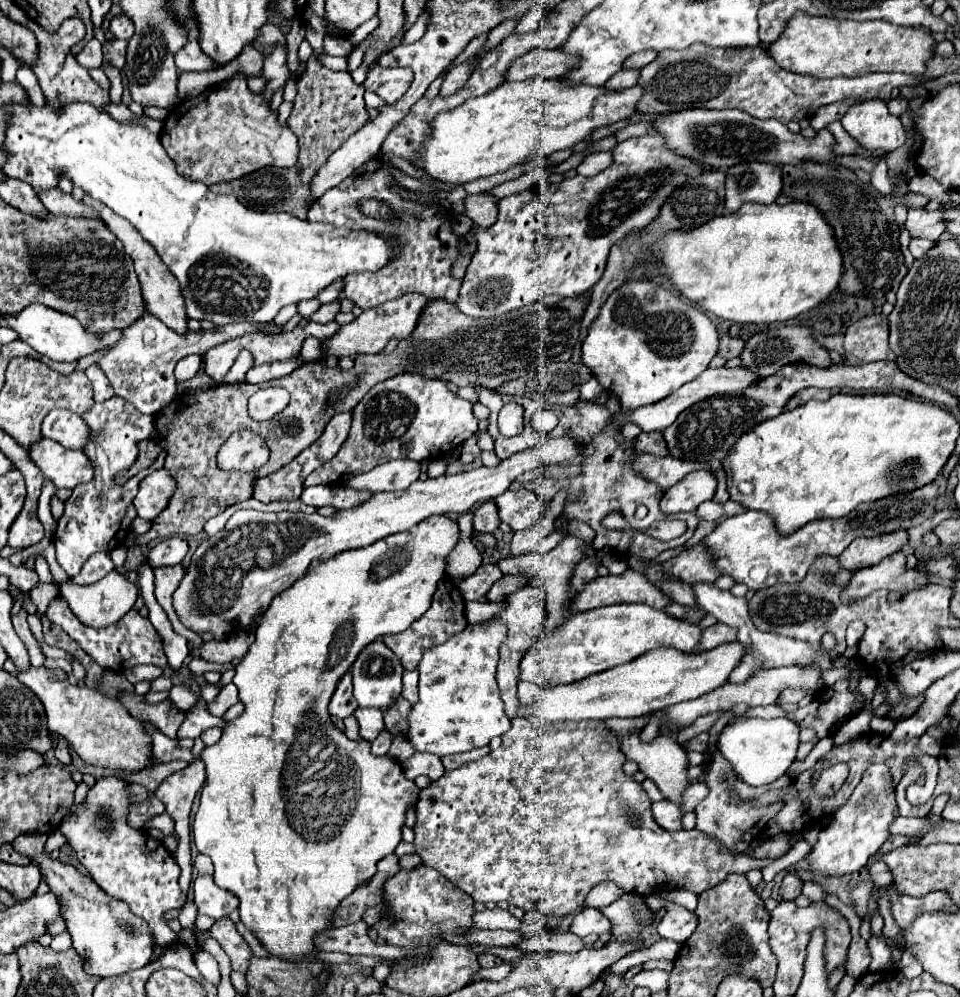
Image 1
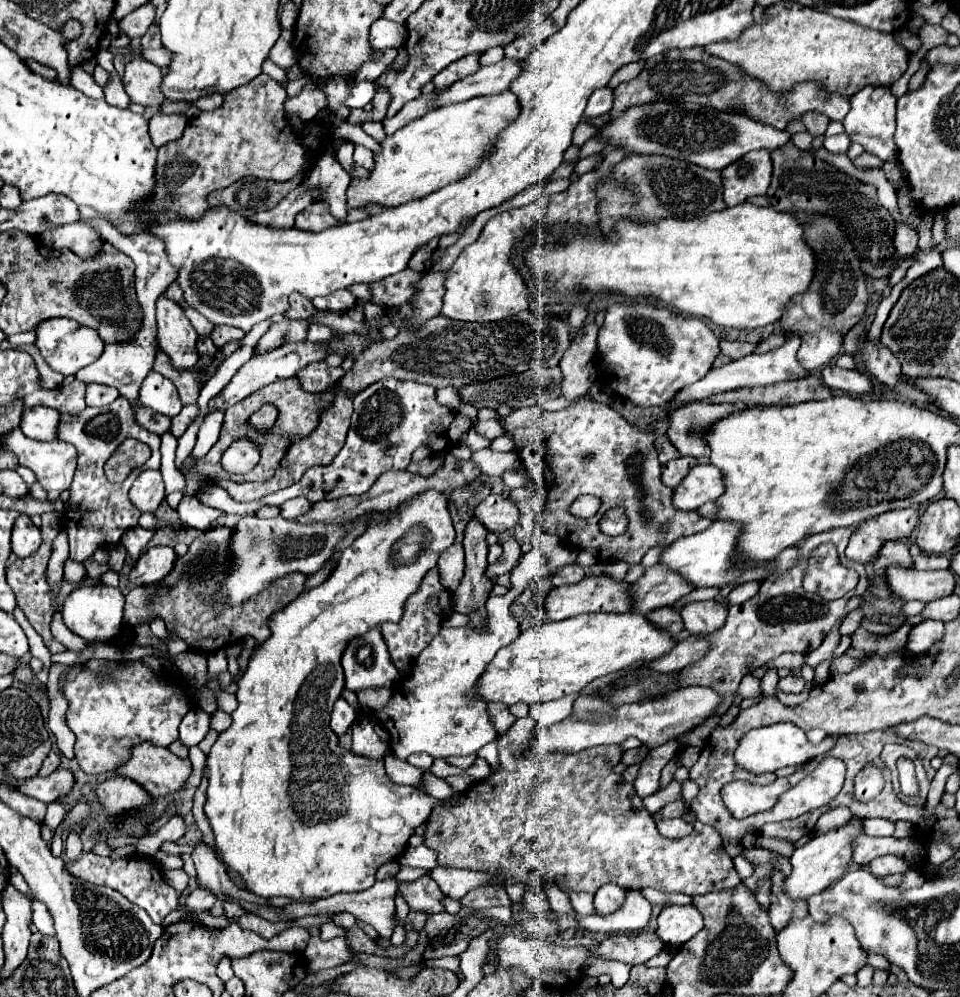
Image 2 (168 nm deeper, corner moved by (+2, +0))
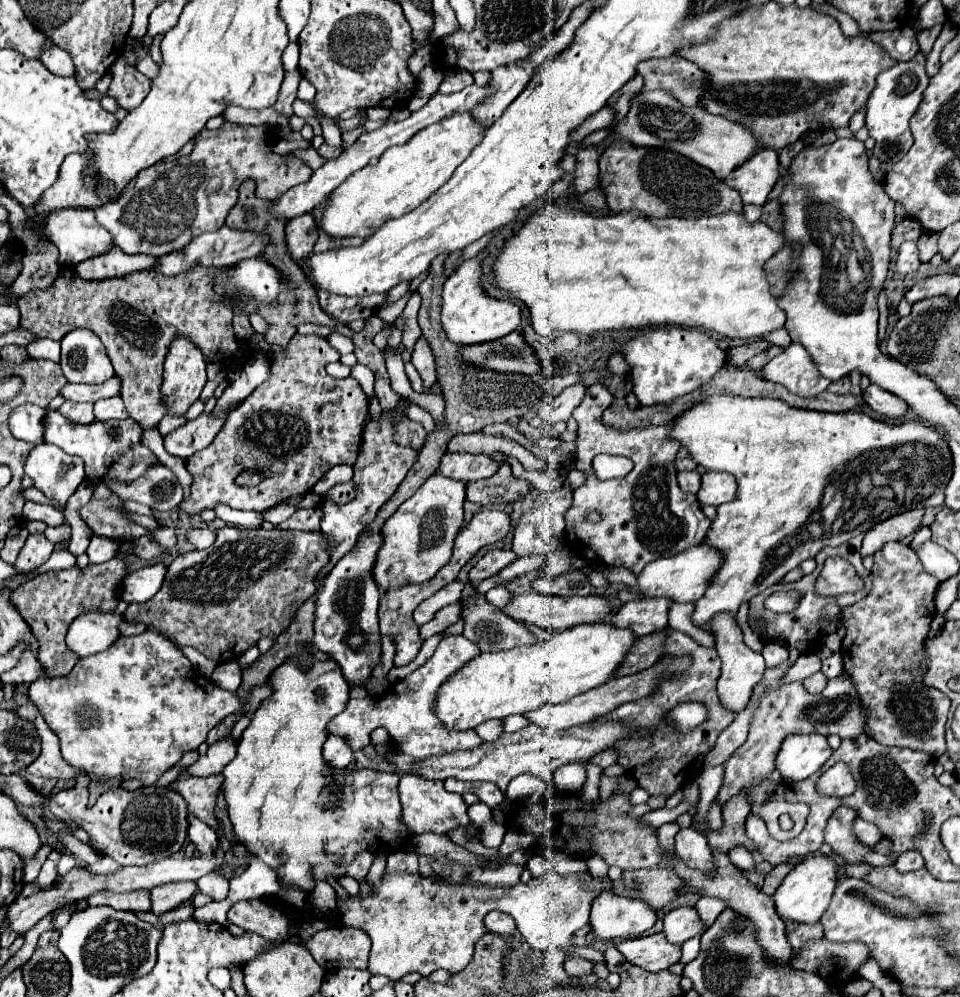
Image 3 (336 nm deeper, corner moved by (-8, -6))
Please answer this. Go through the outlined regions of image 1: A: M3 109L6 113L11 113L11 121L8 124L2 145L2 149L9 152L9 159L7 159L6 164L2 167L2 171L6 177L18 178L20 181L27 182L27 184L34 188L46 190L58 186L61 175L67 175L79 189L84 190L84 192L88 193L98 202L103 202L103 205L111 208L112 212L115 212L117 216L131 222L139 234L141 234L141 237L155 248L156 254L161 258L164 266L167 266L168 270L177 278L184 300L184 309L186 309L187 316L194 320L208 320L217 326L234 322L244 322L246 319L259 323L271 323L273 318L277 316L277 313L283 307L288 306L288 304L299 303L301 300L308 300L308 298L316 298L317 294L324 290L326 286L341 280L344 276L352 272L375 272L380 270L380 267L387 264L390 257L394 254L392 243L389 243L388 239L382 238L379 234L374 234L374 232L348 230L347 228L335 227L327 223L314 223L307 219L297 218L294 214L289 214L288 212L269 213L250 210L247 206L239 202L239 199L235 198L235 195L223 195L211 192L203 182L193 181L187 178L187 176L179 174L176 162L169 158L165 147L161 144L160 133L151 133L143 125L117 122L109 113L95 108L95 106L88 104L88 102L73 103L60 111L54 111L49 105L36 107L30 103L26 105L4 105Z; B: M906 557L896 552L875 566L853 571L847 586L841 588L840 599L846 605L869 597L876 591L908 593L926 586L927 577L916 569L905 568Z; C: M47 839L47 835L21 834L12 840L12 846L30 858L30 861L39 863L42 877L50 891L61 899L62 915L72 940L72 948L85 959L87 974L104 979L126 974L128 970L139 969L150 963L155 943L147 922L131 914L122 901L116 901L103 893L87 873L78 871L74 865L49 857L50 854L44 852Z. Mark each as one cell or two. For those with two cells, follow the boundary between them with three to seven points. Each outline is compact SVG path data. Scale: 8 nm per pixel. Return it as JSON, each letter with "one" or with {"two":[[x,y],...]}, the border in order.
{"A":"one","B":"one","C":"one"}

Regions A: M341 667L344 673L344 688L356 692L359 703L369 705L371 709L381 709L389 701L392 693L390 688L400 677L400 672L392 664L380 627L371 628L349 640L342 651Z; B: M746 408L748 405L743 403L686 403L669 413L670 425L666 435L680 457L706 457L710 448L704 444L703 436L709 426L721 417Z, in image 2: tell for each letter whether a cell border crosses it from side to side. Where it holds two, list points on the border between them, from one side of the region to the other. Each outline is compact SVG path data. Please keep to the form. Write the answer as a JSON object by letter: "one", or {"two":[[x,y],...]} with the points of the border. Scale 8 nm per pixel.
{"A":{"two":[[389,689],[385,686],[368,687],[361,689],[357,693]]},"B":"one"}

